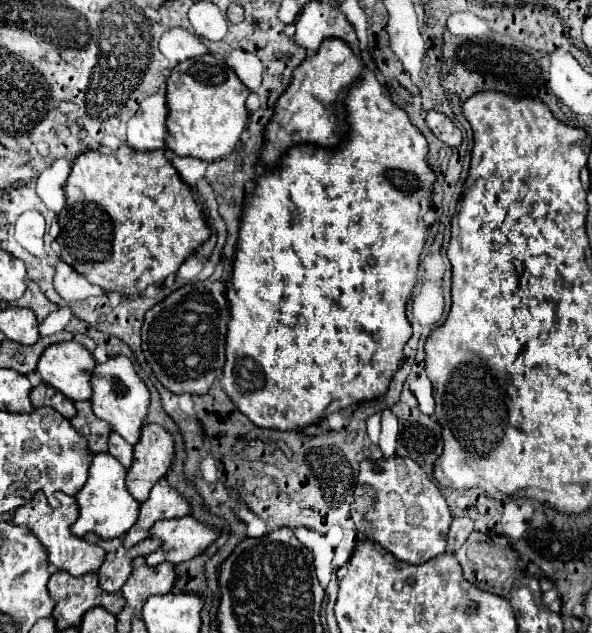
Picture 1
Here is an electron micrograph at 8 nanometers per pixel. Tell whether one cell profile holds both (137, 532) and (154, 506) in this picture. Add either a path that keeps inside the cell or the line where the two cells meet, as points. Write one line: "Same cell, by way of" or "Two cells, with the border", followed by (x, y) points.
Same cell, by way of (146, 521)

